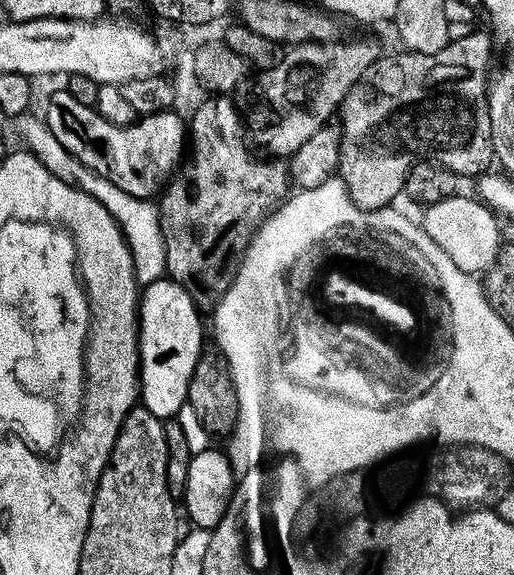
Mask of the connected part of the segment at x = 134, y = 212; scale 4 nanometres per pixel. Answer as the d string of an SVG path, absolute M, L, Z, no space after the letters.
M26 114L16 121L17 132L21 135L21 140L26 149L32 152L33 157L55 178L63 182L74 185L86 192L91 198L95 198L111 214L114 224L121 228L125 235L125 246L133 259L133 272L141 282L152 282L162 279L165 272L165 247L161 237L161 227L157 217L158 205L152 199L140 200L138 196L127 194L119 190L107 178L103 178L98 172L92 172L83 162L79 162L63 146L59 146L59 138L51 134L44 119L33 117L33 114Z

